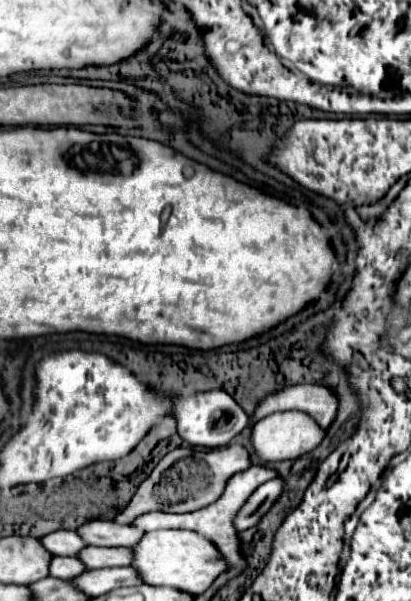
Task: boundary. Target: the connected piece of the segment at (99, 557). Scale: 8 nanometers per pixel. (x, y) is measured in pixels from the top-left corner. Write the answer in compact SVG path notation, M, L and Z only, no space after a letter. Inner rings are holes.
M86 546L80 554L80 560L84 560L90 570L94 568L110 568L110 566L130 566L134 560L132 548L100 548L100 546Z

